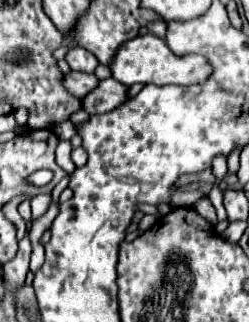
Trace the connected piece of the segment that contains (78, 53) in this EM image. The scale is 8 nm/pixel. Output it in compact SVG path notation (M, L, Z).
M73 46L69 48L65 60L69 62L71 70L79 70L79 72L93 72L97 68L97 58L93 58L91 52L87 52L85 48L81 46Z

